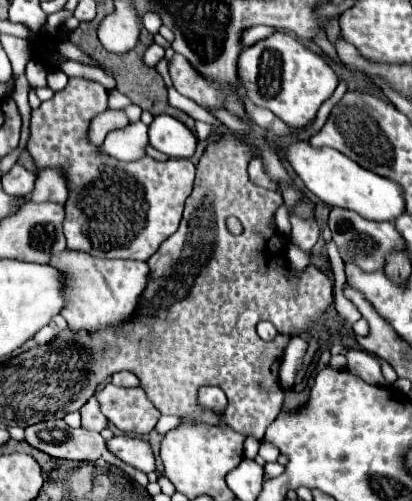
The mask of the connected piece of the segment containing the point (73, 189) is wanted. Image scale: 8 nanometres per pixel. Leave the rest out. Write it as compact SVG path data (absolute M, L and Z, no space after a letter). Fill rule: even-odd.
M70 78L64 90L42 102L38 110L32 110L28 152L32 154L38 170L62 168L68 176L70 194L66 200L64 236L70 250L82 250L98 258L148 260L158 250L158 246L178 230L184 202L194 186L196 168L190 160L184 158L170 158L166 162L158 162L150 156L144 156L136 162L118 162L112 156L98 156L98 148L86 140L86 134L90 120L106 110L106 102L108 90L104 86L86 78Z

